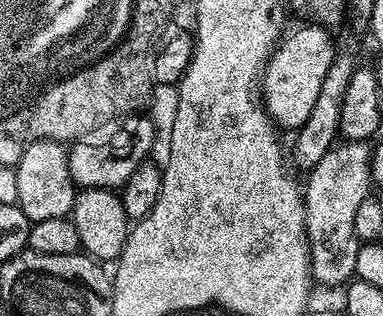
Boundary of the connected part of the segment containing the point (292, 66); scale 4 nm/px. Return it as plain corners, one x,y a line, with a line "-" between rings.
310,23
286,34
276,45
274,53
267,60
261,82
261,96
267,114
280,130
297,131
309,119
317,95
321,95
321,83
333,63
337,44
322,24

